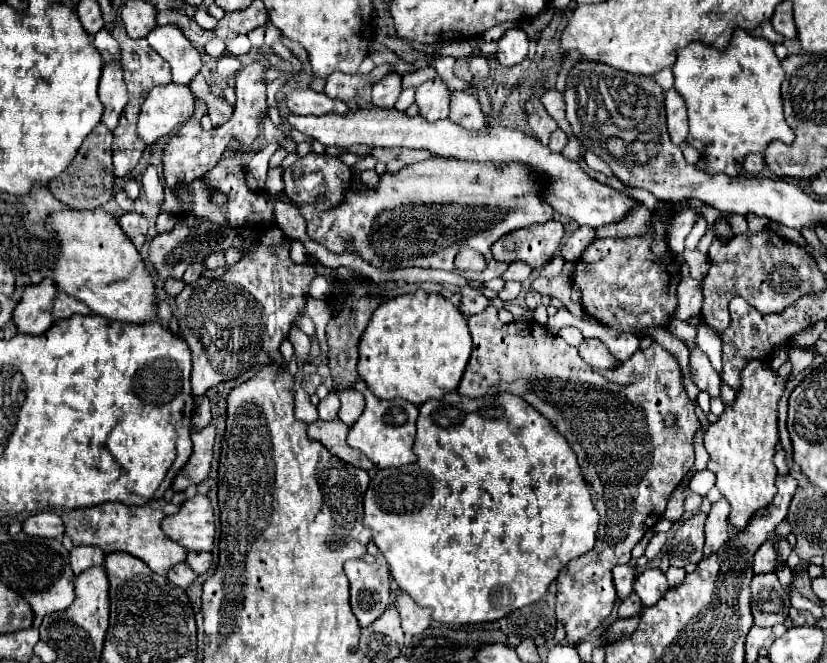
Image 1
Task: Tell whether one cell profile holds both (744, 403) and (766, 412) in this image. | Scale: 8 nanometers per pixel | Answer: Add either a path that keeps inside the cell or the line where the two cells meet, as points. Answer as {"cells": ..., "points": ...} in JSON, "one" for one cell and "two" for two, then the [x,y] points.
{"cells":"one","points":[[756,403]]}

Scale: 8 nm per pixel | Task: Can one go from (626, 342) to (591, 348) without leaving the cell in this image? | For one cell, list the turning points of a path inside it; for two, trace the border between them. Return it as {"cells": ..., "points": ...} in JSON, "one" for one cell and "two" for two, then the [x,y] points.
{"cells":"two","points":[[585,338],[598,338],[602,343],[604,343],[606,347],[608,347],[609,354],[612,354],[613,358],[616,358],[617,362],[620,362]]}

